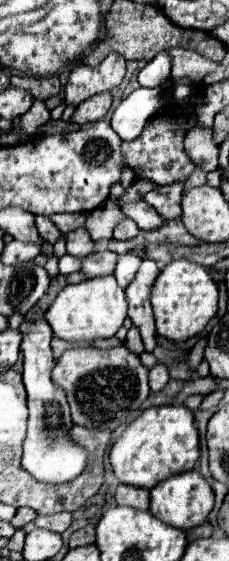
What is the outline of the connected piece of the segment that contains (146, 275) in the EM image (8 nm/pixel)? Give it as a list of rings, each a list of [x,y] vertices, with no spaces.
[[[144,259],[134,281],[126,289],[128,317],[132,319],[132,325],[140,329],[146,352],[150,353],[156,347],[156,327],[154,327],[154,315],[150,307],[150,289],[158,273],[160,273],[158,265],[152,259]]]

